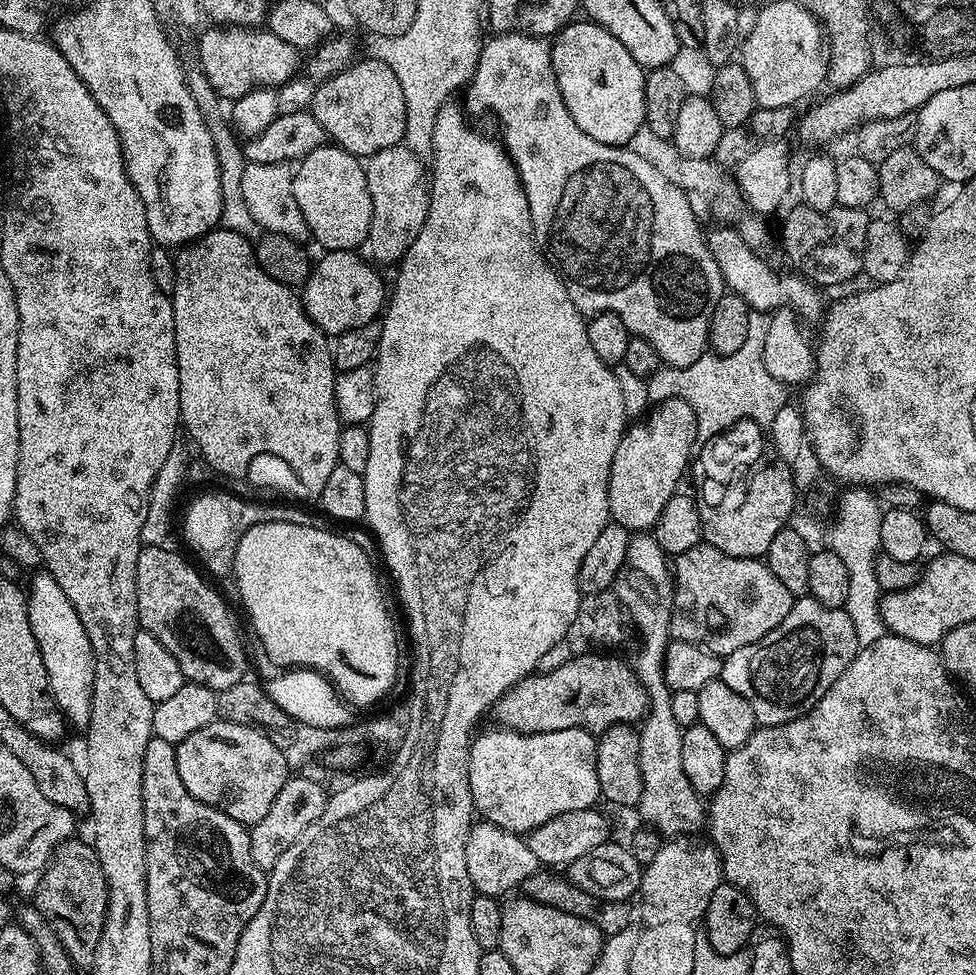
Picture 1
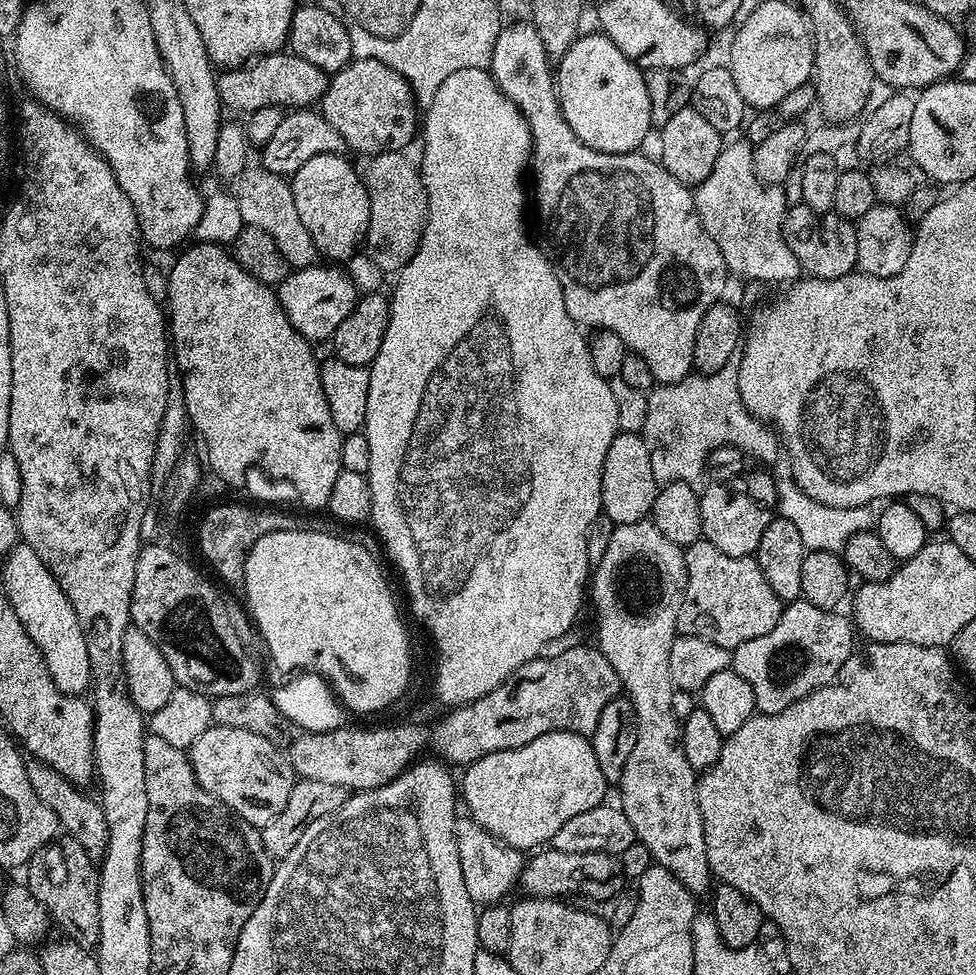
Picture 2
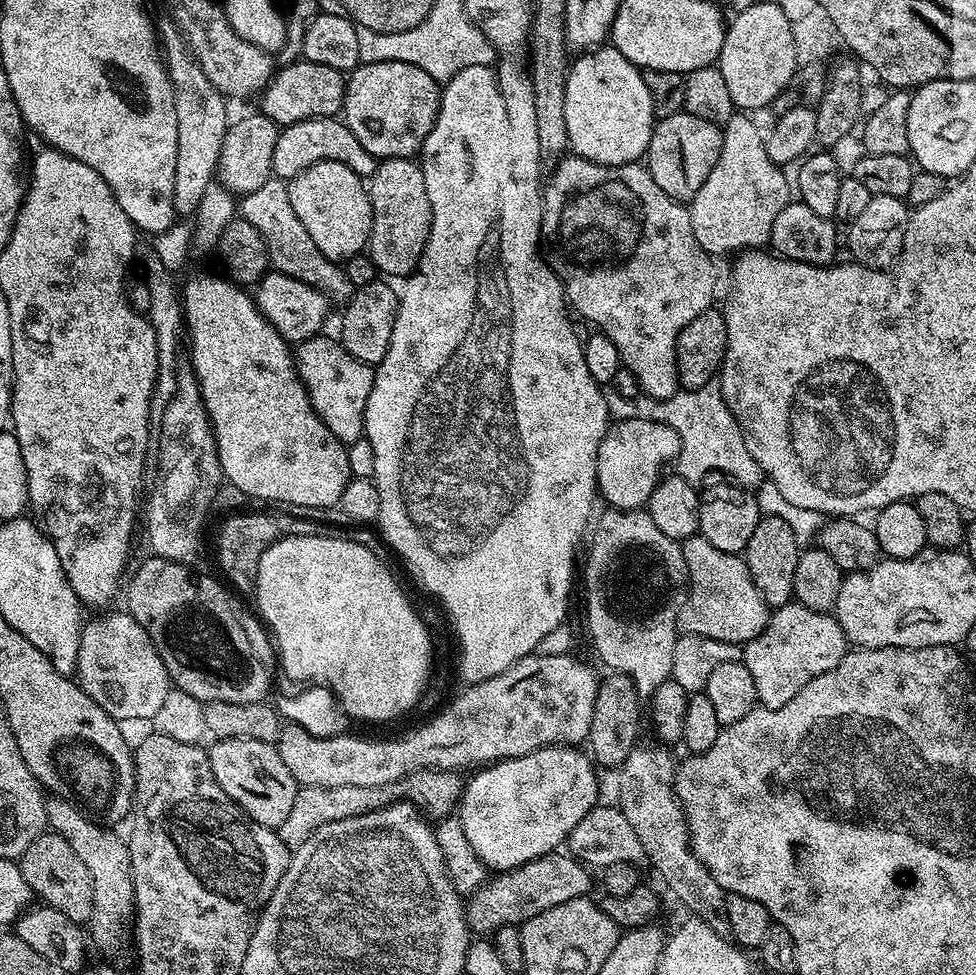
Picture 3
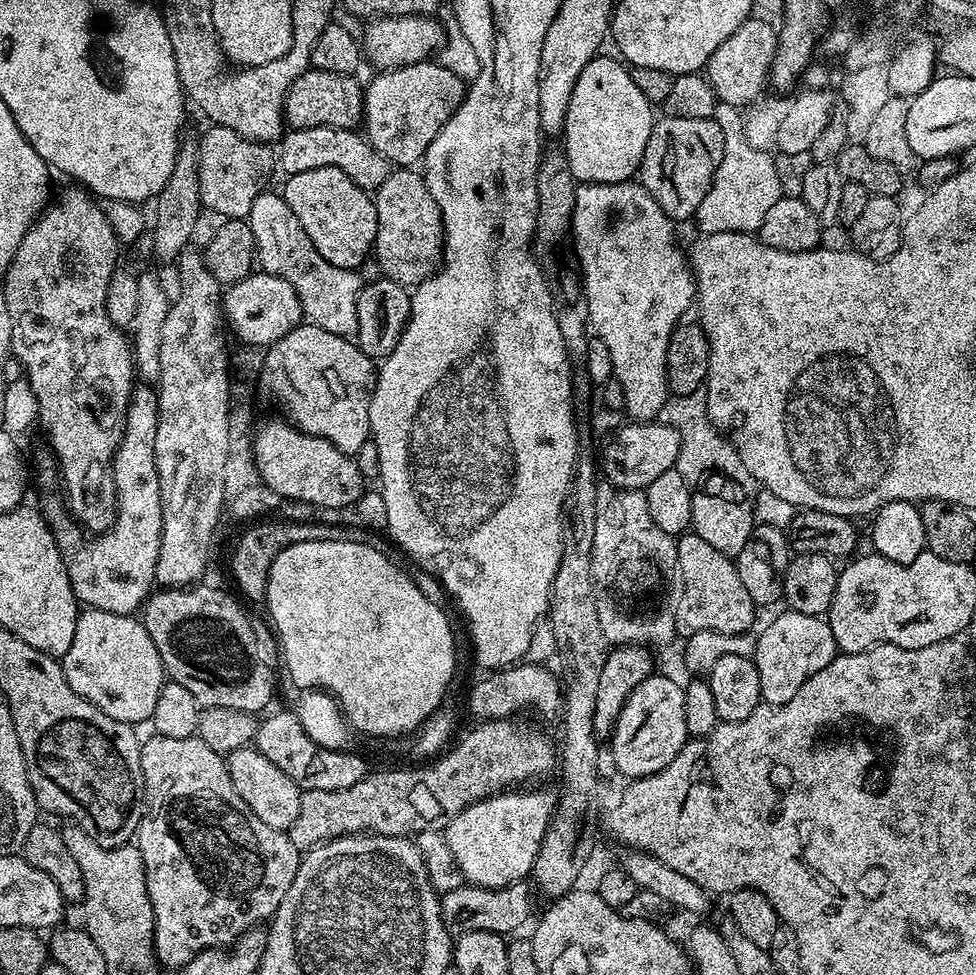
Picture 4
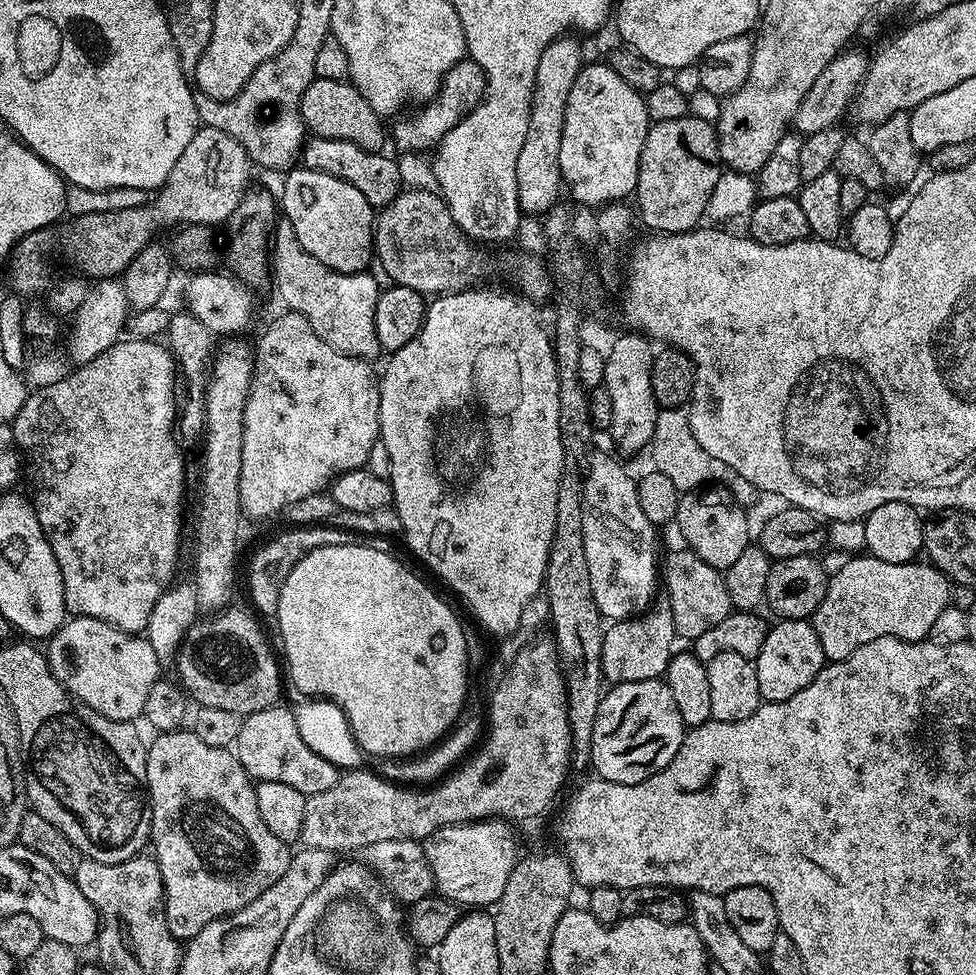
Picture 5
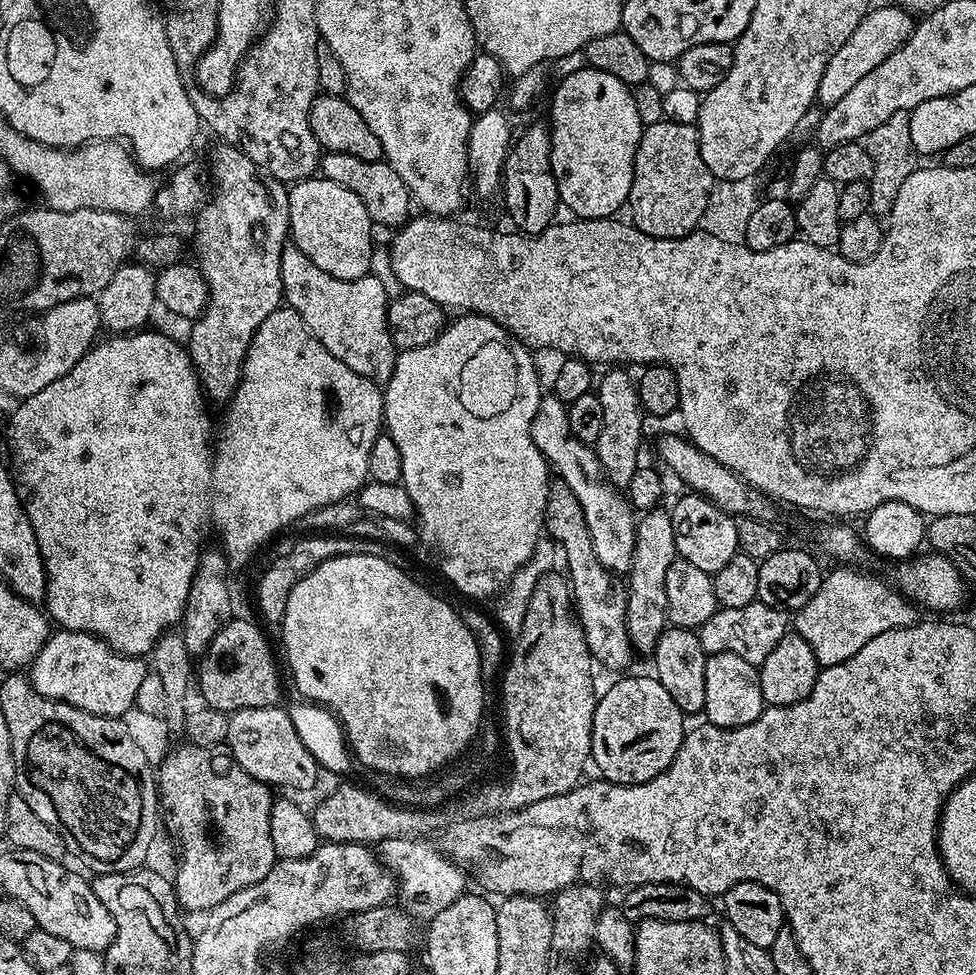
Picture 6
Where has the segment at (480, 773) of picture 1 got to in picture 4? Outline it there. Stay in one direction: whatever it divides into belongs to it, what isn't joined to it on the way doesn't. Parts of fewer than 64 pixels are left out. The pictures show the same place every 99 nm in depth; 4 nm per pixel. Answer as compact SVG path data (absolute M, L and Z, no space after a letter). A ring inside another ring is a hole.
M509 790L497 796L487 796L476 804L471 804L462 814L455 816L442 835L446 846L450 846L450 854L460 867L460 875L467 883L476 884L479 888L508 888L512 884L521 883L531 873L534 858L538 858L538 850L556 811L557 793L524 792Z

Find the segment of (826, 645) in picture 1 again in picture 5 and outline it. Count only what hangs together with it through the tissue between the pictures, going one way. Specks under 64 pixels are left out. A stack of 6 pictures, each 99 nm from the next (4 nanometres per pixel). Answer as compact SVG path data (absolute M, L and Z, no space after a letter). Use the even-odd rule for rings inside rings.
M781 619L776 623L780 624L773 623L769 627L766 638L762 642L762 650L754 657L760 699L764 702L785 700L798 694L798 690L814 682L814 678L822 671L826 663L822 642L818 642L818 634L812 629L807 619Z

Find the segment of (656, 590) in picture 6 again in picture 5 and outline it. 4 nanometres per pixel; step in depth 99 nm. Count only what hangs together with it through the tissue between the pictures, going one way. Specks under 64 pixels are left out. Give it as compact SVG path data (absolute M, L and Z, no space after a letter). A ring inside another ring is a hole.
M668 606L653 607L643 616L633 616L631 620L618 620L609 623L604 629L602 658L600 666L604 669L605 681L612 684L659 680L668 671L678 637L672 610Z

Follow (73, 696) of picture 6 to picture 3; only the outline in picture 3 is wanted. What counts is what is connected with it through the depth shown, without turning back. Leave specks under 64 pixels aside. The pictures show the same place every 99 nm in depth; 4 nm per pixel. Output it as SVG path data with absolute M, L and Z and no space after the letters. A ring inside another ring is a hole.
M124 610L89 624L87 621L81 627L74 676L85 694L94 698L94 702L117 722L152 720L170 691L168 671L152 645L150 634L146 634L136 619Z

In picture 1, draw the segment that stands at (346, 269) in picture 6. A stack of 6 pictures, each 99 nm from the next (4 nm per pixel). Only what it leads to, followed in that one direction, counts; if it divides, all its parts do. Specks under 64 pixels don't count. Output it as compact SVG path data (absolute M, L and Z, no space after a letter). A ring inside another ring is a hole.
M325 146L314 150L306 159L295 165L292 173L294 198L302 209L302 218L306 218L306 226L311 239L321 244L321 249L330 252L351 252L359 249L370 234L372 221L372 203L370 190L366 186L365 165L357 157L339 146Z

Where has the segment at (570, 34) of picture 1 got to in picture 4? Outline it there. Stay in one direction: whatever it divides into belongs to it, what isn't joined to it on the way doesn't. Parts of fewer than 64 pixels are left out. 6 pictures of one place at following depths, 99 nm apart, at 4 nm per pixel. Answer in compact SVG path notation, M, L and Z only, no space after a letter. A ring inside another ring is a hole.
M597 55L596 59L591 60L586 66L586 70L582 70L582 74L578 74L578 82L574 82L574 94L570 94L570 106L564 119L562 147L568 159L572 177L580 184L620 184L624 180L632 180L639 173L640 163L646 154L646 142L650 142L650 134L654 123L654 115L652 116L654 105L646 98L646 94L642 94L642 90L638 90L638 86L634 86L634 78L631 71L619 59L616 59L617 61L611 60L610 57L604 55Z

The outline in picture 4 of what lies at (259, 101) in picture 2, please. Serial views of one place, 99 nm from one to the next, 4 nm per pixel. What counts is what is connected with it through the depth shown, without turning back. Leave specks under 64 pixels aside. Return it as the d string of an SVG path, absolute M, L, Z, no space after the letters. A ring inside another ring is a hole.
M311 67L294 82L284 104L284 118L289 129L330 126L331 128L361 127L364 119L364 88L356 76L334 74L330 70Z

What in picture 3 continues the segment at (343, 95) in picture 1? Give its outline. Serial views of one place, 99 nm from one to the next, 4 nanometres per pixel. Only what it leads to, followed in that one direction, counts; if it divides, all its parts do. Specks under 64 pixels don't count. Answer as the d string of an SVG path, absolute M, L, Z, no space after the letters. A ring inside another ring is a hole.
M378 61L352 69L344 86L344 124L380 160L415 157L436 124L440 109L441 85L436 79L406 62Z

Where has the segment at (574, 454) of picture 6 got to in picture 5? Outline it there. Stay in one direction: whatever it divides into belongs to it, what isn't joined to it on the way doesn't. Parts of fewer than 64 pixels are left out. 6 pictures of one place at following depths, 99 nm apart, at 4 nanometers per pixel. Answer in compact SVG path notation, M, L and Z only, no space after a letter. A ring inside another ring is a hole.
M593 455L591 457L588 471L584 473L584 514L582 518L582 542L586 542L586 567L590 570L590 590L594 590L594 602L598 606L598 610L600 611L601 616L607 618L609 621L615 622L618 620L631 620L633 616L643 616L645 612L649 611L653 607L654 601L652 599L656 596L656 586L658 590L658 585L662 580L662 551L660 552L660 548L656 545L656 532L658 532L657 525L654 525L650 522L650 518L646 518L646 513L642 510L641 503L638 502L638 490L636 489L638 481L634 478L630 478L629 475L626 474L626 470L624 469L624 464L621 461L612 460L608 464L608 460L604 456L596 456Z

